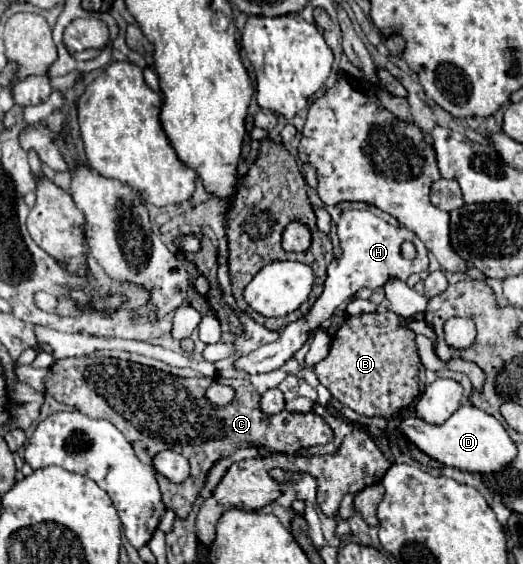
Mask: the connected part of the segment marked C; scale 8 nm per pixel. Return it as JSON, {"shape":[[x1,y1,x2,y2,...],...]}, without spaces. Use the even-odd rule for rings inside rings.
{"shape":[[64,358,48,370,46,394,74,406,90,418,112,422,128,438,136,456,145,464,151,464,158,452,182,450,184,458,190,462,188,482,174,484,161,474,156,476,166,508,178,518,190,514,206,484,210,468,238,448,256,446,280,454,296,454,302,448,328,444,334,438,334,432,324,418,312,412,290,414,288,410,282,410,280,414,266,416,260,410,260,396,248,380,228,380,230,386,236,386,236,396,228,406,216,408,206,398,210,384,212,378,180,378,164,370,116,358],[120,402,124,404,124,416,116,412]]}

